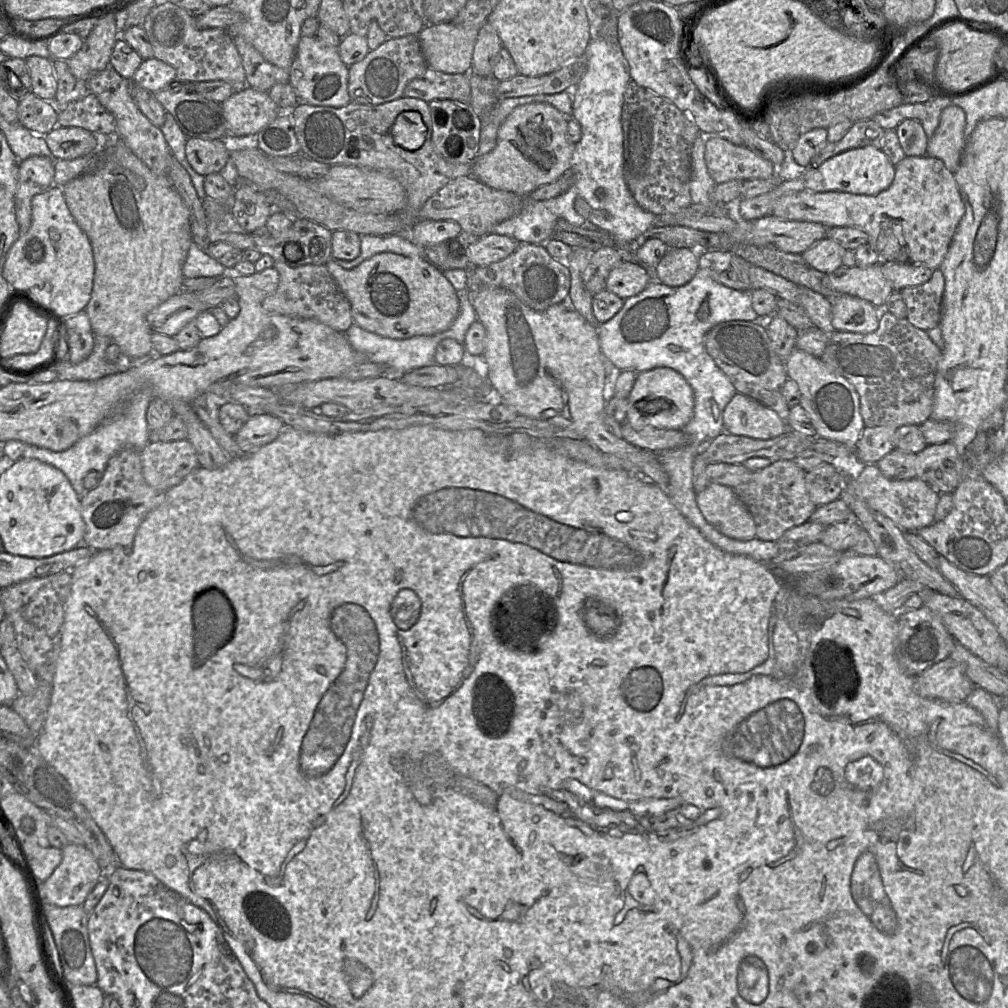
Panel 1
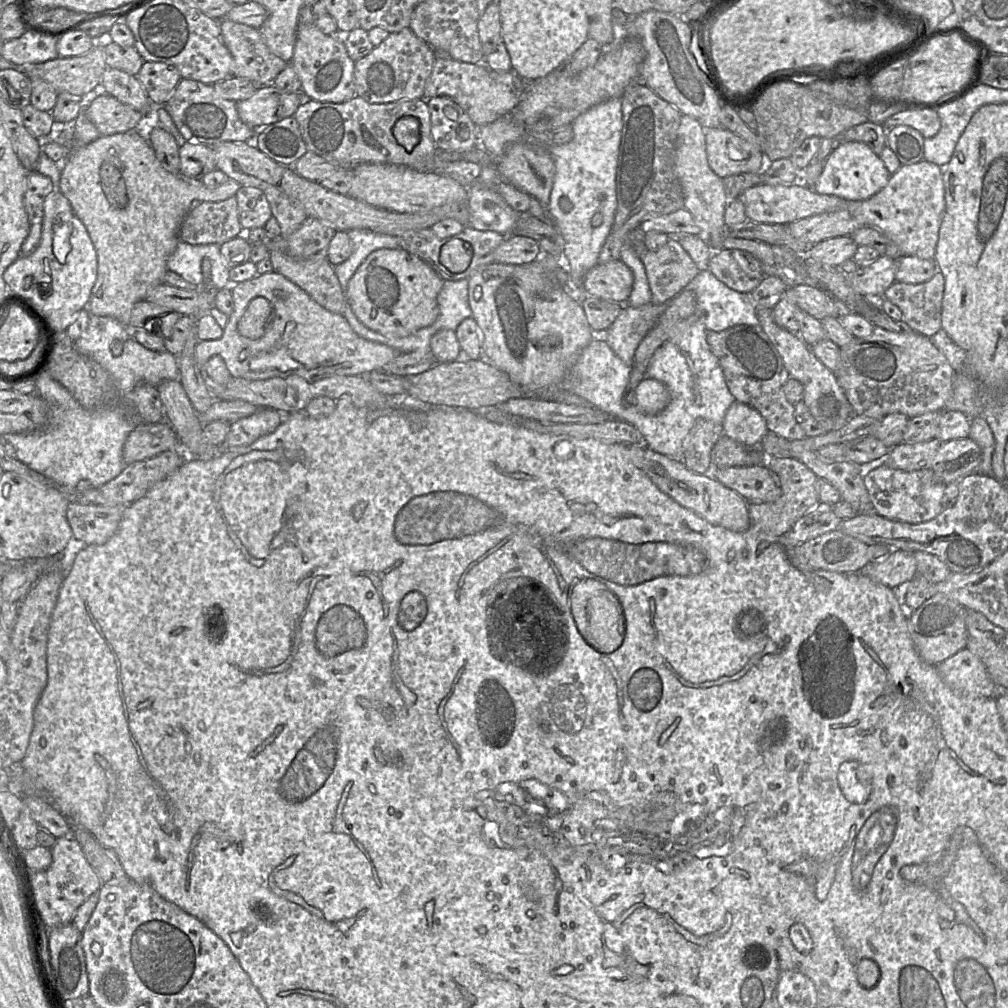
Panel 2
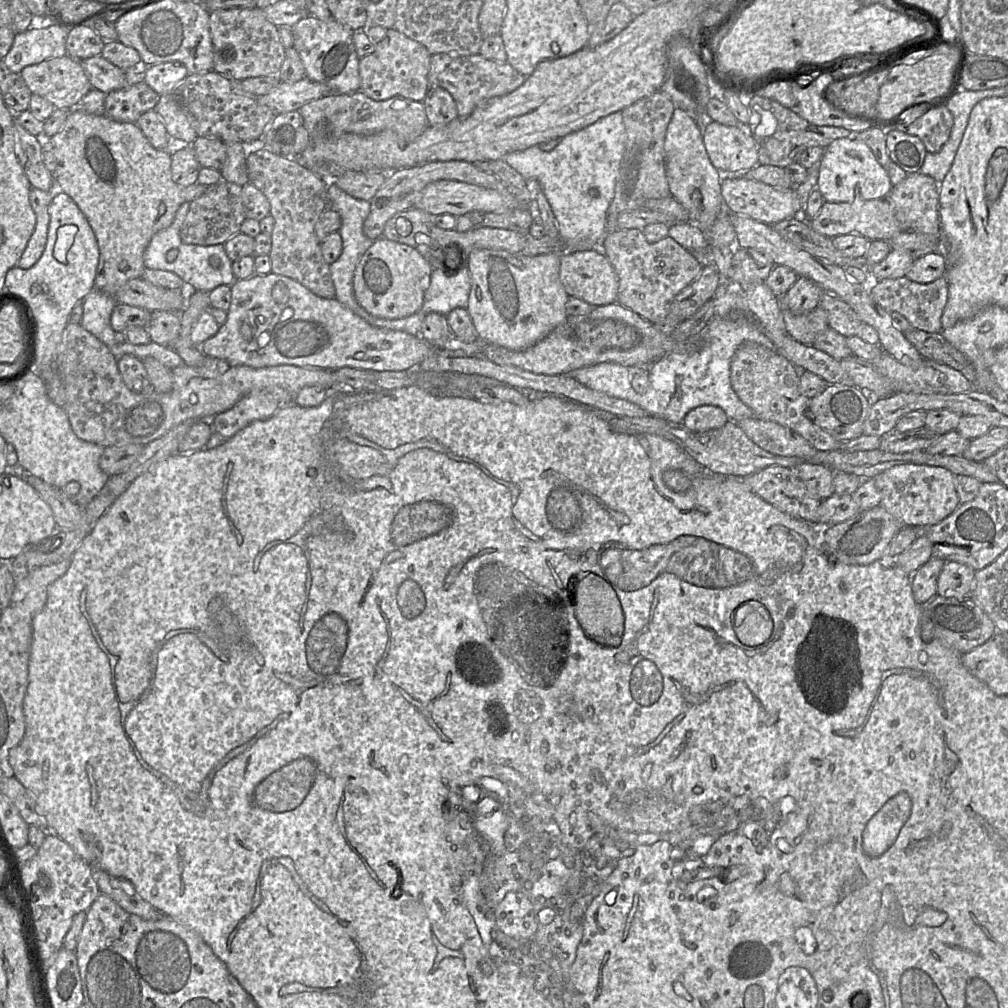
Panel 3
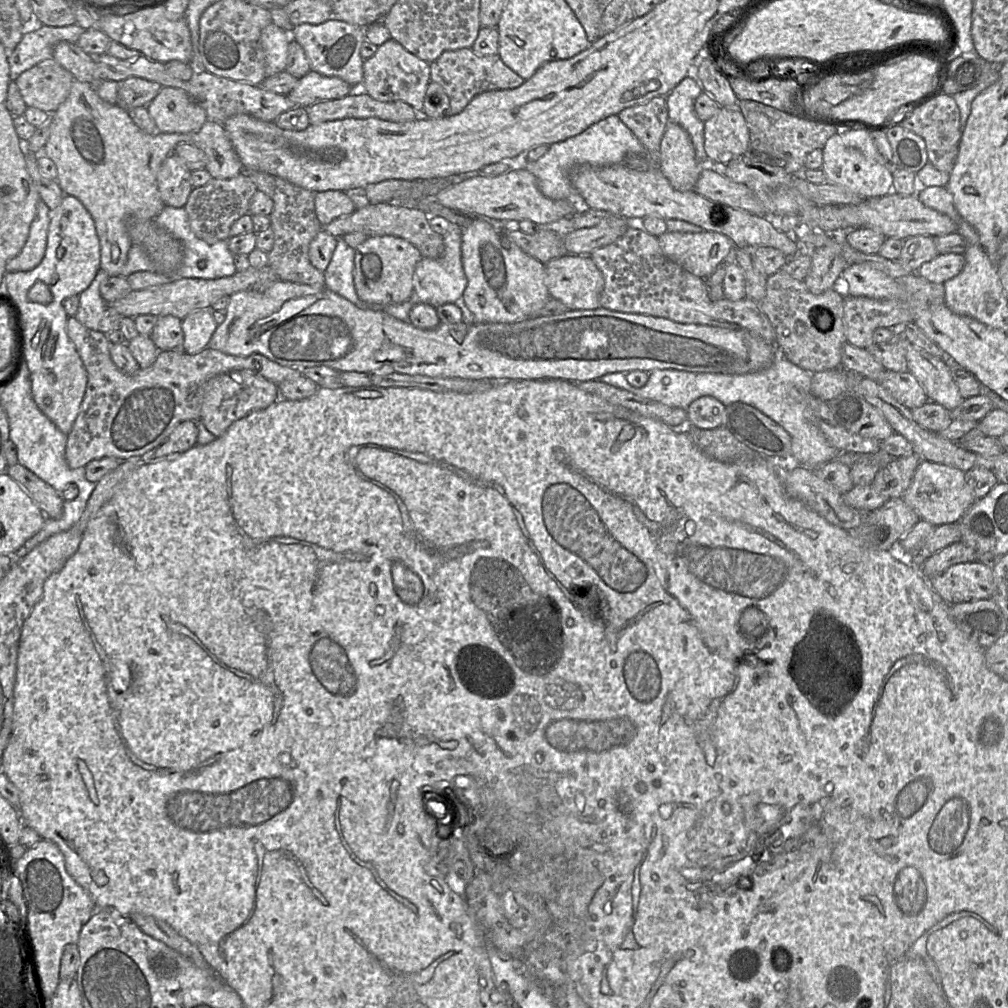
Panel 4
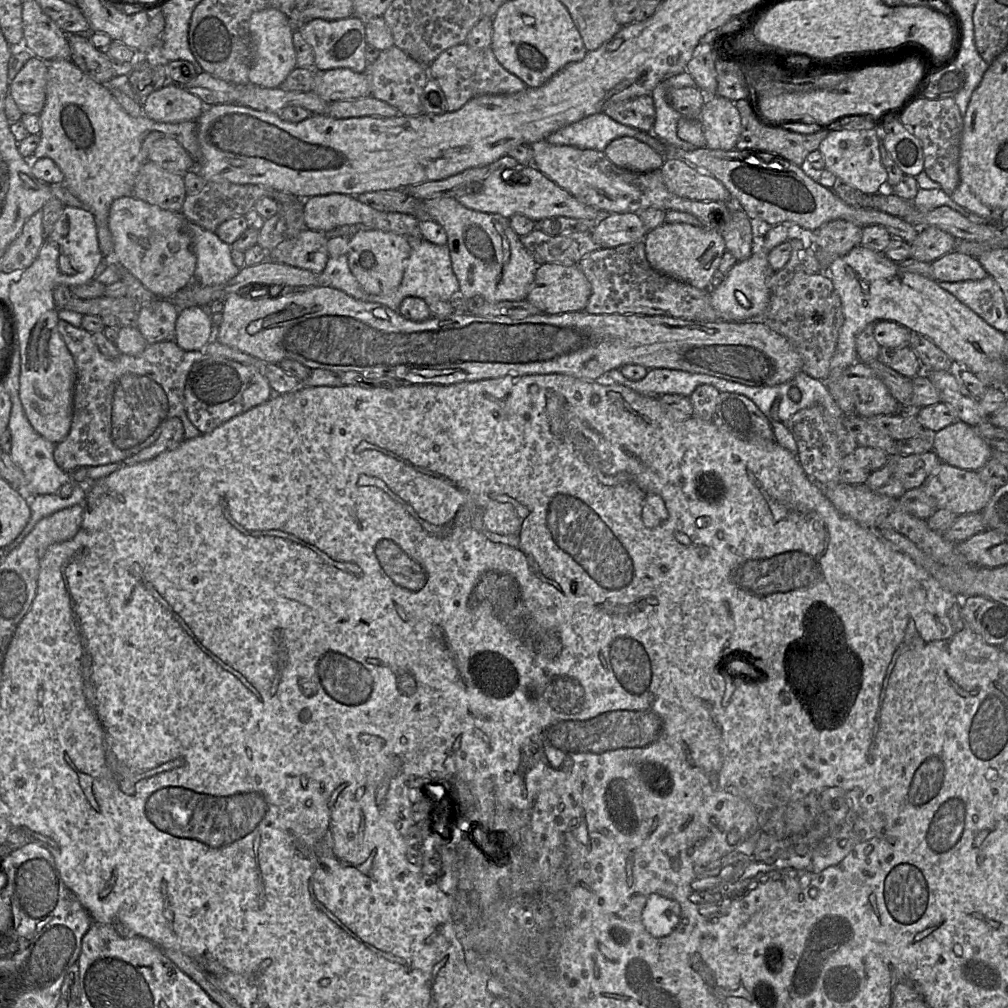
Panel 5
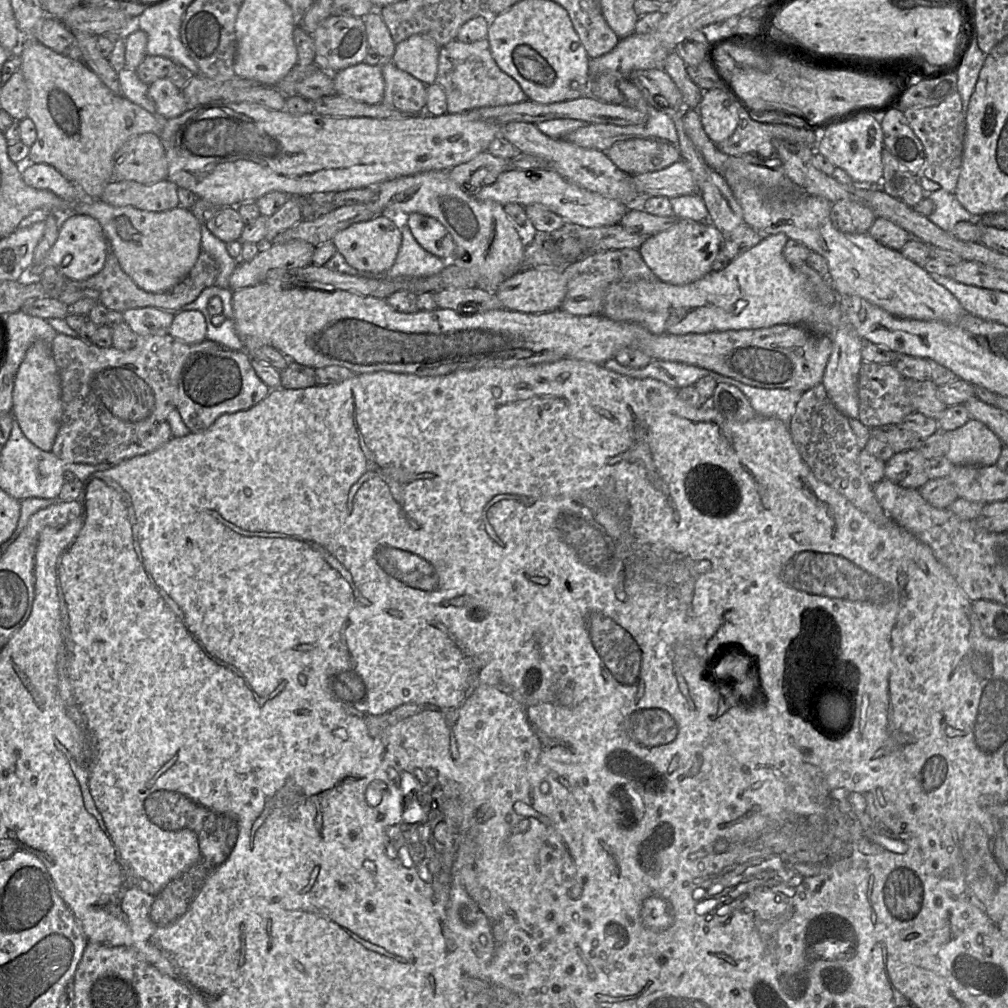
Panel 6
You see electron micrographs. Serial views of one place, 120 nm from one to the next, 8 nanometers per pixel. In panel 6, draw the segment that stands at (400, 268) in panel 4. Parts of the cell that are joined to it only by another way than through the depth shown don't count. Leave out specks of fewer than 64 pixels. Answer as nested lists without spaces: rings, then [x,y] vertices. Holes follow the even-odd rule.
[[[387,216],[354,223],[338,232],[331,242],[337,251],[344,256],[347,263],[355,269],[373,274],[384,274],[395,263],[402,243],[402,234],[398,226]]]

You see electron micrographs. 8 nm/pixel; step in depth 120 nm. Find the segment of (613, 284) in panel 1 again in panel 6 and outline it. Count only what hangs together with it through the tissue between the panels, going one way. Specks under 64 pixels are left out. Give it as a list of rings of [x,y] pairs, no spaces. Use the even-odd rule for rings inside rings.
[[[524,269],[503,281],[495,295],[506,310],[523,313],[551,312],[561,307],[566,296],[566,280],[562,269]]]

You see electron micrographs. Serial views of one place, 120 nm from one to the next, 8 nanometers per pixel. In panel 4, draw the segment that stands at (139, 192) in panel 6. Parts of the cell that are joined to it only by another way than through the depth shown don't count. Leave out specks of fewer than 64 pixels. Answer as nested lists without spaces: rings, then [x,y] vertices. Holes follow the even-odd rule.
[[[176,154],[169,155],[157,173],[157,186],[165,206],[184,207],[193,190],[191,172]]]

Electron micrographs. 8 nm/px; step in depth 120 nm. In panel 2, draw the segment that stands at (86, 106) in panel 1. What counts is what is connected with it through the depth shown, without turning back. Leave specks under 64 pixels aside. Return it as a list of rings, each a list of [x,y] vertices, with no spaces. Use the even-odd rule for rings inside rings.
[[[109,94],[97,96],[85,109],[85,115],[101,136],[135,129],[144,116],[141,111],[135,110]]]

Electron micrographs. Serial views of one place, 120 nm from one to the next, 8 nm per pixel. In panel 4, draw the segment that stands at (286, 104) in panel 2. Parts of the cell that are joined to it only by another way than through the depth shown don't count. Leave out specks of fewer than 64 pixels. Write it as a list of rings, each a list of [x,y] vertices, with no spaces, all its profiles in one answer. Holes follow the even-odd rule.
[[[310,70],[298,79],[287,96],[295,107],[308,107],[319,101],[342,98],[351,92],[353,87],[340,77]]]

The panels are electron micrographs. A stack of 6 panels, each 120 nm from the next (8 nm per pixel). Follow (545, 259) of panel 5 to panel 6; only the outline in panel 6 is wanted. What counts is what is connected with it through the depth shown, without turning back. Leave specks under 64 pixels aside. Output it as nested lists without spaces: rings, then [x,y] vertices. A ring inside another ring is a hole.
[[[566,224],[560,230],[550,233],[543,243],[547,256],[553,268],[562,269],[588,256],[609,250],[638,249],[649,238],[624,229],[621,225],[586,228],[573,224]]]

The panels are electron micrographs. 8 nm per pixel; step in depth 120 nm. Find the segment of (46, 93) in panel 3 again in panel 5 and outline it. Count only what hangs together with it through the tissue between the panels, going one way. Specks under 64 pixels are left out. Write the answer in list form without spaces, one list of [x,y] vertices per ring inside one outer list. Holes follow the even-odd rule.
[[[33,56],[9,84],[9,94],[23,114],[39,115],[46,101],[48,62]]]

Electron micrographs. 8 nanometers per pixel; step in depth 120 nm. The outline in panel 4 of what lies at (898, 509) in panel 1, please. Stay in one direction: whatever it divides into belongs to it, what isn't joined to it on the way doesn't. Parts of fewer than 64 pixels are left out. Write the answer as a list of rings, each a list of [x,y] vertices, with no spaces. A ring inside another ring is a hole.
[[[930,461],[919,463],[901,498],[915,511],[920,520],[925,520],[933,526],[958,522],[976,501],[965,481],[965,472]]]

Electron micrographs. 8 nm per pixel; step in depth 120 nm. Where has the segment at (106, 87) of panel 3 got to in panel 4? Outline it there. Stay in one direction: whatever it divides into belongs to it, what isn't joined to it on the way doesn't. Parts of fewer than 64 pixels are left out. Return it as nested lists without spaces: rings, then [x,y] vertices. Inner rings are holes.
[[[59,42],[53,51],[53,59],[70,72],[75,80],[93,84],[100,81],[100,70],[95,63],[95,57],[85,53],[76,43]]]

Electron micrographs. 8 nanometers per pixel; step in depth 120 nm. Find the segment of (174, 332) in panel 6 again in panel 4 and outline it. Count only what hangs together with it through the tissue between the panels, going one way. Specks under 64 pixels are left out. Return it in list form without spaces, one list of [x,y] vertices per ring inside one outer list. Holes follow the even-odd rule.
[[[198,309],[181,320],[184,335],[181,350],[189,355],[197,354],[207,348],[217,324],[211,309]]]

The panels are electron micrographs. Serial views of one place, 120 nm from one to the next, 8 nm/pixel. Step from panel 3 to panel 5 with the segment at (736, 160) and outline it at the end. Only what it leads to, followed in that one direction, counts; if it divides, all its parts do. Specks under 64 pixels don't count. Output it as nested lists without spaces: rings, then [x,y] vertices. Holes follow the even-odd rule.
[[[719,95],[707,96],[699,119],[706,148],[735,149],[741,133],[741,118],[733,101]]]

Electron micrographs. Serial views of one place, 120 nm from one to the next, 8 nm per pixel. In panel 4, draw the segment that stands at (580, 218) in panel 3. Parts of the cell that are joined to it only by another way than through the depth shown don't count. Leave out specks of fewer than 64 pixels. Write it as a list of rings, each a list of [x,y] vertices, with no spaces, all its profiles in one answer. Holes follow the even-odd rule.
[[[616,114],[592,124],[573,137],[551,144],[548,151],[537,161],[520,163],[535,177],[538,188],[545,197],[552,200],[566,200],[573,205],[576,213],[581,213],[589,208],[572,186],[571,170],[581,164],[594,166],[621,164],[628,153],[635,153],[647,160],[645,147]]]

